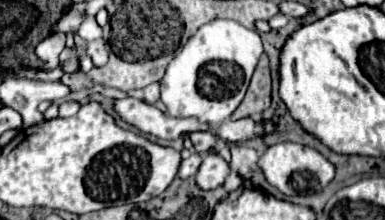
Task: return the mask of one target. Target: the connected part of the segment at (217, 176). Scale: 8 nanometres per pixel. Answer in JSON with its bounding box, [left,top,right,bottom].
[196,152,230,190]

